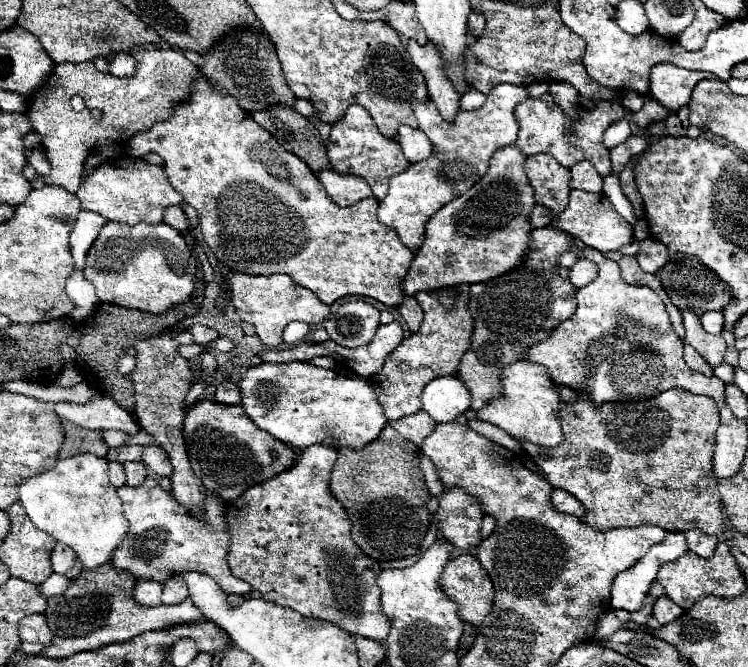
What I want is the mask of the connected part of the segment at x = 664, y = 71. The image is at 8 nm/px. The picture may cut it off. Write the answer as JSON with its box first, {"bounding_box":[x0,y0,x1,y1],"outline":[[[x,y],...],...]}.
{"bounding_box":[650,64,710,112],"outline":[[[658,64],[650,74],[650,94],[670,112],[686,106],[690,102],[690,94],[694,86],[702,78],[710,78],[708,72],[692,72],[672,64]]]}

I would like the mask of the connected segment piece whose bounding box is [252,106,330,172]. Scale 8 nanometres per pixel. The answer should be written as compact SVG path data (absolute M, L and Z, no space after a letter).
M270 106L268 110L252 114L252 118L266 128L288 152L294 152L304 160L312 172L328 170L328 158L324 142L318 130L296 110L284 106Z

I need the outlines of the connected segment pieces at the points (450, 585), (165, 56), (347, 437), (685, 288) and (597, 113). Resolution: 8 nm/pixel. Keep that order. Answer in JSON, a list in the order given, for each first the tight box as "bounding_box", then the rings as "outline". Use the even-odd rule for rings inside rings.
[{"bounding_box":[440,556,494,624],"outline":[[[476,556],[448,560],[440,578],[440,588],[458,604],[460,618],[468,624],[480,624],[492,610],[494,586]]]},{"bounding_box":[26,50,204,192],"outline":[[[138,50],[134,52],[134,58],[138,60],[138,70],[132,78],[102,74],[92,66],[92,62],[56,64],[56,74],[52,70],[48,82],[32,96],[26,116],[32,130],[42,136],[44,152],[48,150],[48,162],[52,166],[46,176],[48,184],[76,192],[88,152],[110,144],[124,144],[136,132],[150,130],[156,122],[170,120],[176,106],[190,98],[194,82],[204,76],[202,70],[178,50]],[[74,94],[81,98],[74,99],[70,106],[70,98]],[[92,108],[100,108],[104,112],[102,120],[92,120]]]},{"bounding_box":[238,362,388,450],"outline":[[[262,362],[260,366],[252,366],[238,386],[248,418],[276,440],[298,450],[312,444],[324,444],[334,450],[362,450],[378,438],[388,422],[368,380],[348,378],[310,362]]]},{"bounding_box":[658,258,732,316],"outline":[[[674,258],[668,264],[664,264],[658,270],[658,278],[662,282],[662,288],[666,290],[668,298],[678,310],[692,310],[696,316],[702,316],[708,310],[724,310],[732,302],[732,290],[726,282],[722,282],[714,270],[704,266],[696,258]]]},{"bounding_box":[514,94,624,176],"outline":[[[544,94],[540,98],[526,98],[526,100],[522,100],[516,106],[514,116],[516,116],[518,124],[520,124],[516,146],[526,156],[546,152],[546,154],[552,154],[558,160],[558,164],[562,164],[566,168],[572,168],[576,162],[588,160],[588,162],[594,164],[594,168],[598,170],[600,176],[606,176],[612,170],[608,150],[602,144],[602,134],[606,132],[606,128],[612,122],[624,118],[624,106],[622,104],[604,100],[594,110],[582,110],[580,112],[580,120],[572,122],[570,118],[564,118],[564,114],[560,114],[560,108],[554,104],[552,96]]]}]

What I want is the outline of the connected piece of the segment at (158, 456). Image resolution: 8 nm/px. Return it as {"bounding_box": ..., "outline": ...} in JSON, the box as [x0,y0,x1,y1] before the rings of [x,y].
{"bounding_box":[142,446,172,478],"outline":[[[144,446],[144,458],[142,458],[142,462],[144,462],[152,472],[156,472],[158,476],[170,478],[170,474],[172,474],[170,458],[164,454],[164,450],[162,450],[160,446]]]}

